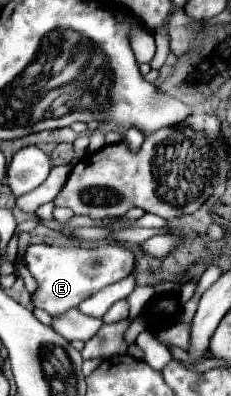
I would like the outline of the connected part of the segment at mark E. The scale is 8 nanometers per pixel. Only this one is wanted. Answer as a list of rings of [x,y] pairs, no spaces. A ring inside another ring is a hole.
[[[46,244],[28,246],[24,254],[26,266],[30,274],[38,282],[38,292],[32,298],[36,308],[46,310],[52,318],[62,316],[64,312],[76,308],[82,300],[92,296],[94,292],[110,286],[118,280],[124,280],[134,268],[134,254],[122,244],[102,244],[98,248],[54,248]]]

